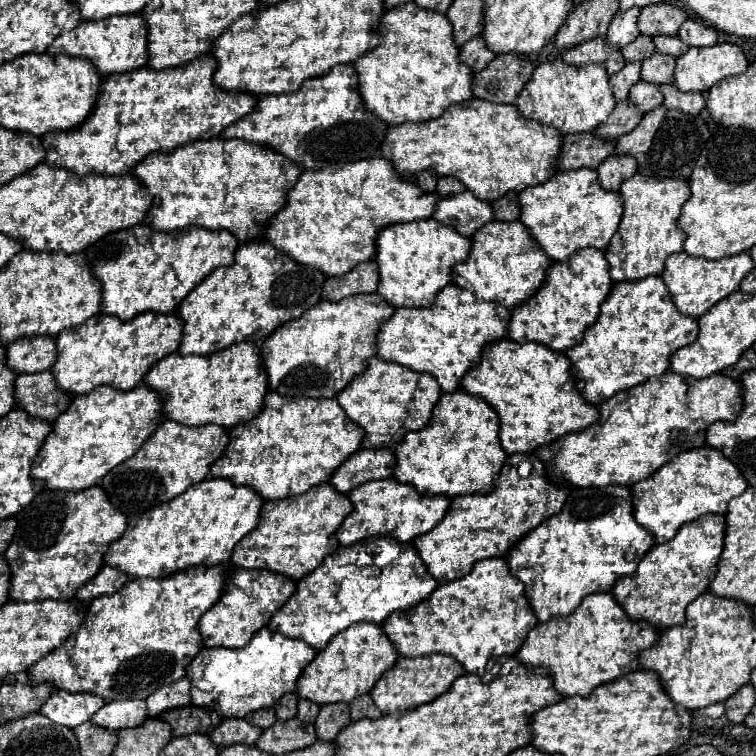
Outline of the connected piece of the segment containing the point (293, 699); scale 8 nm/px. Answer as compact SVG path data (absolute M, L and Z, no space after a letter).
M296 693L284 695L284 697L274 705L278 721L288 721L288 719L296 717L296 703L298 703L298 695L296 695Z

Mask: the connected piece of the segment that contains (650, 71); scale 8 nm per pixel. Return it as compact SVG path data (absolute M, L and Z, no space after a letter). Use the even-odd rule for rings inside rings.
M654 53L648 59L642 61L642 71L640 71L640 79L648 81L648 83L672 83L672 73L674 73L674 57L670 55L662 55L662 53Z

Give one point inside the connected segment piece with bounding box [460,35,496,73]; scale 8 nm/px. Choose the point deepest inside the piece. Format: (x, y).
(474, 54)

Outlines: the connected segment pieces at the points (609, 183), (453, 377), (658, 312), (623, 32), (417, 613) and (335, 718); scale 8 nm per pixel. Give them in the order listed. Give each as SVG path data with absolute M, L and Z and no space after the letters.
M612 155L604 163L600 163L598 171L598 183L608 191L618 191L620 183L636 173L636 159Z
M450 283L442 291L438 291L434 303L430 307L396 307L394 315L388 317L380 325L374 349L376 349L376 355L384 361L410 367L412 371L418 371L418 373L432 375L440 383L442 391L456 391L460 387L460 379L464 377L464 373L480 359L482 347L486 343L508 337L506 335L508 319L510 319L510 313L506 307L502 307L498 303L478 301L472 295L472 291L460 289L458 285Z
M646 277L632 283L614 283L610 295L600 305L598 319L584 329L580 343L564 351L570 359L574 383L584 383L582 397L590 405L600 405L612 395L636 387L654 375L668 371L668 357L692 343L698 323L676 311L672 297L660 277Z
M632 7L630 11L614 15L614 19L612 19L610 27L608 27L608 35L606 35L608 45L622 49L622 47L626 47L628 43L632 43L640 35L638 29L636 29L638 13L640 13L640 9Z
M492 557L492 559L482 559L478 561L472 571L456 581L448 581L438 585L432 595L418 603L416 607L408 611L396 611L392 613L384 623L382 629L386 631L388 639L392 641L394 649L402 657L420 657L420 655L430 655L430 653L444 653L454 657L458 663L468 673L484 673L484 667L490 657L500 657L500 655L512 655L522 641L526 639L528 631L538 625L538 619L534 617L526 597L524 597L524 585L520 579L510 575L508 563L504 557Z
M332 703L332 705L322 705L320 713L316 717L316 735L322 741L332 741L338 731L350 723L350 709L346 703Z

